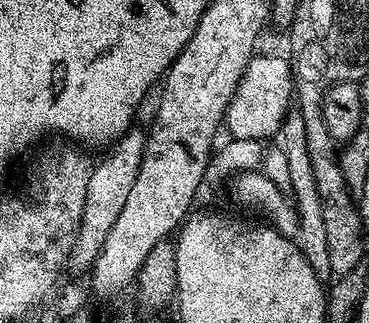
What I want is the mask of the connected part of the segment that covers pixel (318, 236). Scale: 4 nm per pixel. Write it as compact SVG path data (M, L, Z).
M289 112L288 118L280 127L278 134L278 147L286 155L286 164L290 170L291 194L297 216L296 234L294 242L302 251L303 257L310 263L311 269L318 275L320 281L329 282L333 278L330 267L328 242L324 226L322 201L316 187L310 151L306 147L306 123L299 112Z

